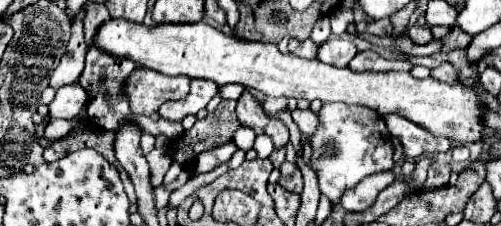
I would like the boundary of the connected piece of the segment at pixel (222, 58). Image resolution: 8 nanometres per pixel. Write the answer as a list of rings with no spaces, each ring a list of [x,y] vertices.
[[[126,18],[106,20],[92,38],[96,48],[116,58],[130,58],[136,64],[168,74],[206,78],[218,86],[236,82],[244,88],[260,90],[268,96],[306,98],[322,102],[358,104],[376,110],[378,114],[400,112],[404,118],[420,124],[436,136],[446,136],[454,142],[470,144],[482,140],[482,106],[484,102],[472,88],[448,86],[434,78],[418,80],[410,72],[352,72],[350,68],[334,68],[314,60],[304,60],[294,54],[282,54],[276,44],[250,42],[224,34],[204,22],[194,24],[162,24],[146,26]]]

